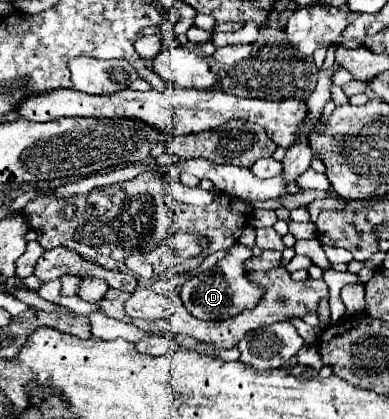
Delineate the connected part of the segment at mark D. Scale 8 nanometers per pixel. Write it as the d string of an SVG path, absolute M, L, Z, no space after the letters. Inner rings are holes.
M234 243L228 249L226 259L220 259L220 263L216 263L216 269L222 273L222 277L192 277L182 285L180 299L184 307L202 321L224 321L224 317L236 317L244 309L254 309L254 305L258 305L258 301L262 299L262 287L252 285L252 281L246 277L244 261L248 261L250 257L252 251L246 245Z

